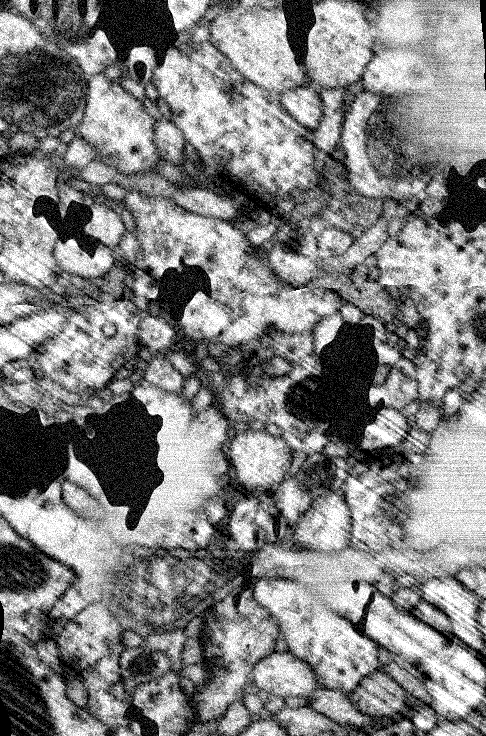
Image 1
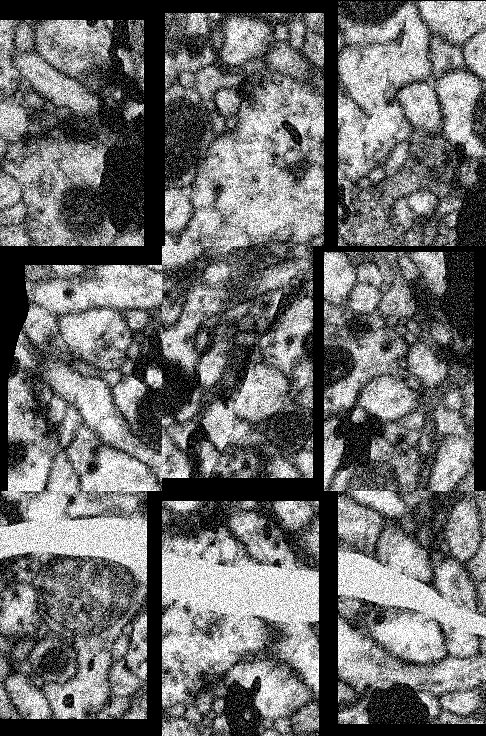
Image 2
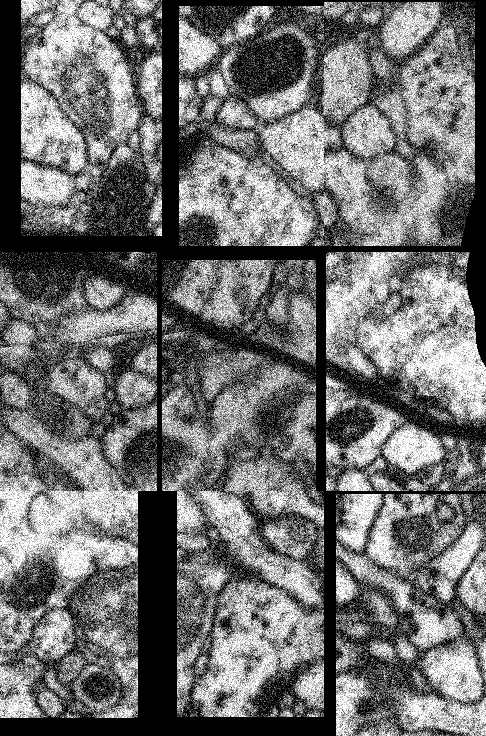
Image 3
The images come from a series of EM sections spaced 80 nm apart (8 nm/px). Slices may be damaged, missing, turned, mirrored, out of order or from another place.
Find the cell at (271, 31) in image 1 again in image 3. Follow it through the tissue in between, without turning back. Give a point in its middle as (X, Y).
(302, 142)

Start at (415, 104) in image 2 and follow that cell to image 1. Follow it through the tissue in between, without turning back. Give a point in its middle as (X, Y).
(304, 105)

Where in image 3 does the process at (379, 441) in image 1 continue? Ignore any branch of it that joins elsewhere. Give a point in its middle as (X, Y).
(411, 449)

